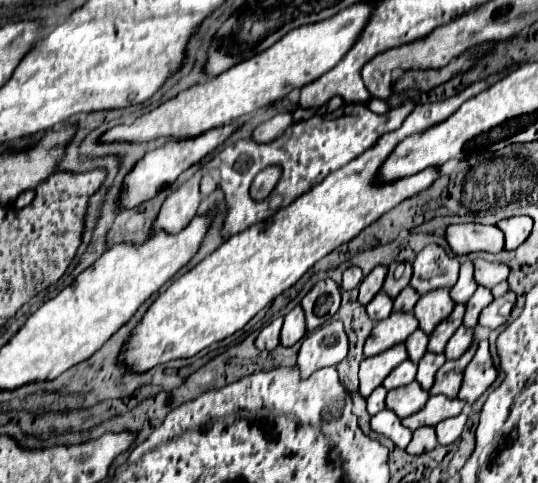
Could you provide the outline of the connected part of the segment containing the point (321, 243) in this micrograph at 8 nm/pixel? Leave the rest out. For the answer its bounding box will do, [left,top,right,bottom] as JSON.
[120,81,488,371]

